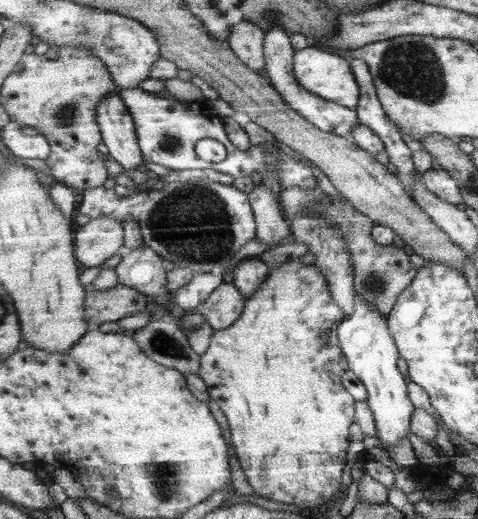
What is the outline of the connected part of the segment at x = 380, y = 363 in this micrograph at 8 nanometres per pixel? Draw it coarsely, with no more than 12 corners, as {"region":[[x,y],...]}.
{"region":[[357,294],[336,331],[384,449],[416,408],[388,318]]}

